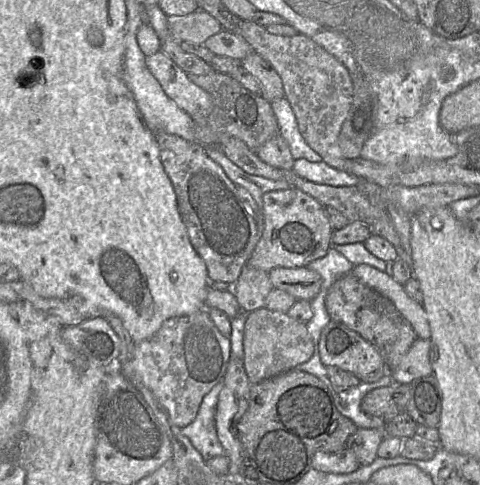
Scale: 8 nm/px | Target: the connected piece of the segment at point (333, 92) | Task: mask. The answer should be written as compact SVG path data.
M241 18L232 33L248 41L254 51L277 71L306 143L328 165L345 171L346 158L341 152L338 138L353 102L353 82L344 64L304 34L274 35L263 26Z

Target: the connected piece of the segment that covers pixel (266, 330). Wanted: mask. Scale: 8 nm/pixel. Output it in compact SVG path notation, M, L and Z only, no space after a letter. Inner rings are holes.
M265 307L245 314L243 348L243 364L251 384L295 369L313 354L313 342L305 323Z

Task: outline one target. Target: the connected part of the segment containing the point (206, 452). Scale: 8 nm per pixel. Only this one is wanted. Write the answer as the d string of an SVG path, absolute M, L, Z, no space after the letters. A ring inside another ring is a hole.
M220 382L204 396L193 422L181 429L182 434L190 440L205 461L225 456L216 428L216 407L222 387Z

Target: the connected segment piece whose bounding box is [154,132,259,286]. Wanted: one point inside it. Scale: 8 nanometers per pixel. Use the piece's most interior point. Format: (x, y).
(224, 234)

